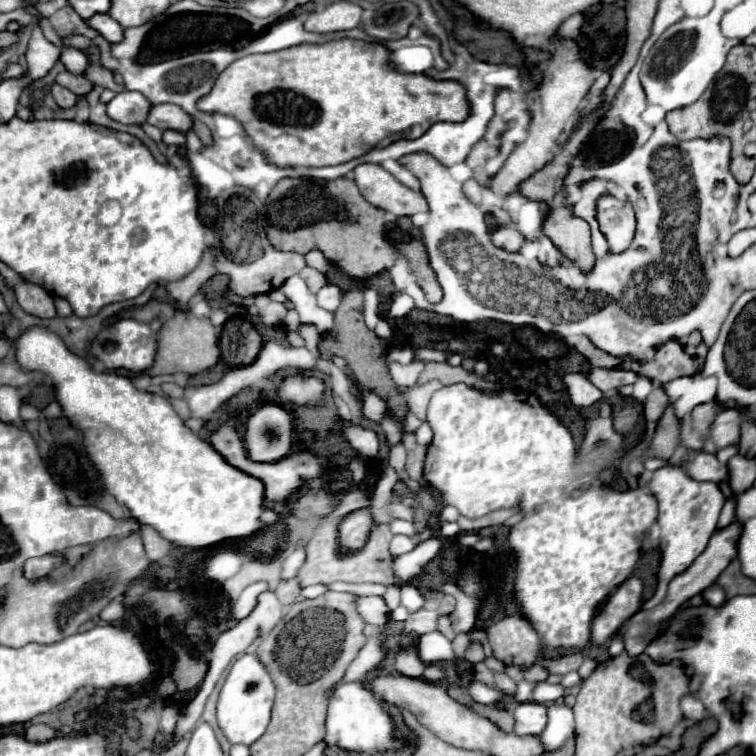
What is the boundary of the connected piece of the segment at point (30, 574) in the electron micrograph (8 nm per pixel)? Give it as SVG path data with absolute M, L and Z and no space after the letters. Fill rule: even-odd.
M41 556L41 558L31 558L29 562L25 562L23 566L23 576L29 580L39 580L43 576L47 576L63 558L59 556Z

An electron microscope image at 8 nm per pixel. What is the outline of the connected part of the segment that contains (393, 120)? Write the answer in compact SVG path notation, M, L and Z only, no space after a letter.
M349 38L243 56L217 76L211 92L197 100L197 108L239 120L253 146L279 168L343 164L371 148L389 146L397 138L419 138L433 122L461 122L469 112L465 110L465 88L459 82L433 82L423 74L401 74L389 64L389 50L381 42Z

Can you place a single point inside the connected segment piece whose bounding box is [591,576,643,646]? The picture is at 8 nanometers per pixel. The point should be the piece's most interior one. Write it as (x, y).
(625, 601)

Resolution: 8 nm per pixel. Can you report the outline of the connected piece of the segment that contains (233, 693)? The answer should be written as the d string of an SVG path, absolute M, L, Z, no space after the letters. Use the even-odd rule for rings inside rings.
M255 654L239 656L229 670L229 676L219 692L217 702L217 722L225 738L231 744L245 744L245 746L259 740L269 724L273 698L275 698L275 684L265 666L261 664L261 660Z

